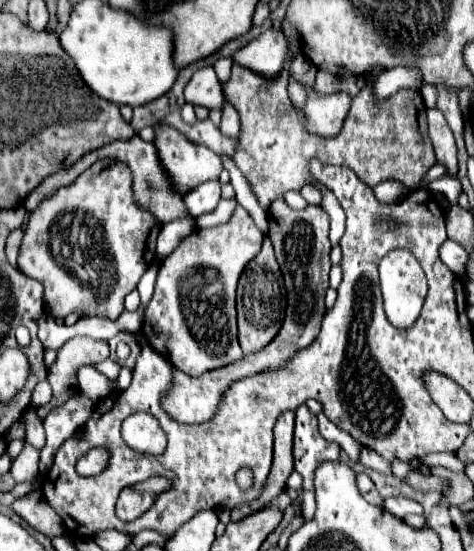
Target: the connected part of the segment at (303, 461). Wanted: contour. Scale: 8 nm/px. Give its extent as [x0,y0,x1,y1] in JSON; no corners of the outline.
[294,405,340,521]

